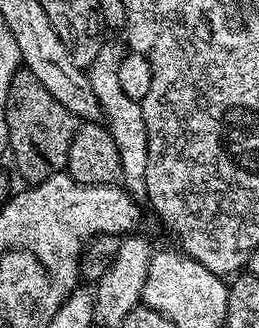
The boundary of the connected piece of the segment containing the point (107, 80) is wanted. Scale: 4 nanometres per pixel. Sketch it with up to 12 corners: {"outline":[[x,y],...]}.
{"outline":[[125,44],[98,49],[88,80],[122,157],[123,186],[144,195],[148,134],[118,81]]}

